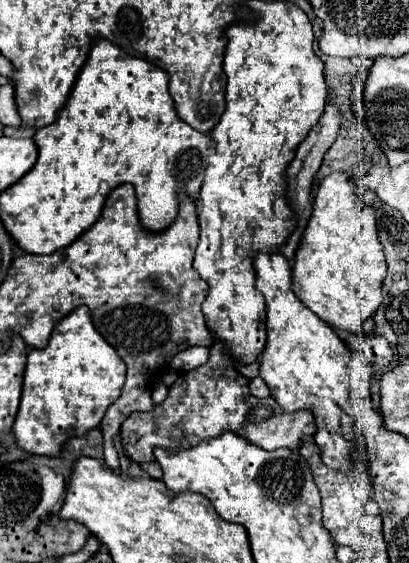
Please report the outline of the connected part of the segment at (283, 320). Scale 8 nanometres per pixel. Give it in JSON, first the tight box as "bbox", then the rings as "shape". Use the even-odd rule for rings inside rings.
{"bbox":[255,254,359,472],"shape":[[[261,254],[255,258],[255,288],[263,294],[267,306],[267,346],[261,354],[259,376],[271,388],[271,396],[285,412],[311,410],[317,422],[315,444],[321,450],[325,466],[337,472],[353,470],[351,448],[359,438],[357,424],[349,410],[349,348],[343,338],[311,312],[291,288],[291,266],[283,254]]]}

